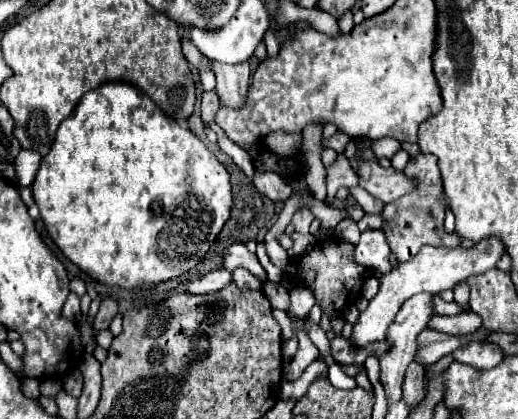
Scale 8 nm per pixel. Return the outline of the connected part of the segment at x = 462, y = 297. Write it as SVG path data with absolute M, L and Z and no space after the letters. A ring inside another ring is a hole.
M459 282L453 288L453 292L455 292L455 302L461 306L461 310L467 310L467 307L469 307L469 286L465 286L465 284Z

